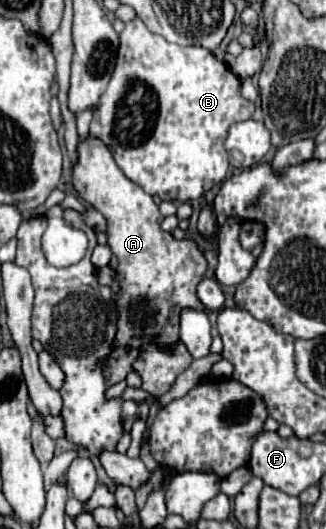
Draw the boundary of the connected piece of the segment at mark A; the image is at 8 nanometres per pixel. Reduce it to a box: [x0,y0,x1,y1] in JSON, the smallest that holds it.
[73,139,207,385]

